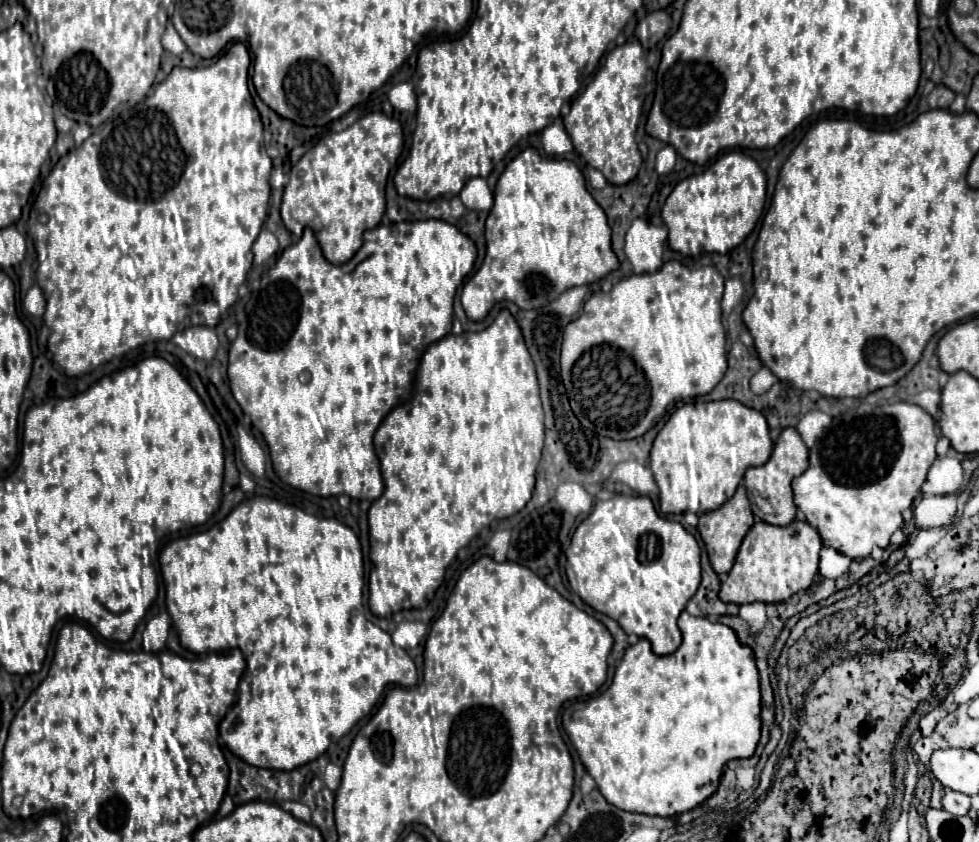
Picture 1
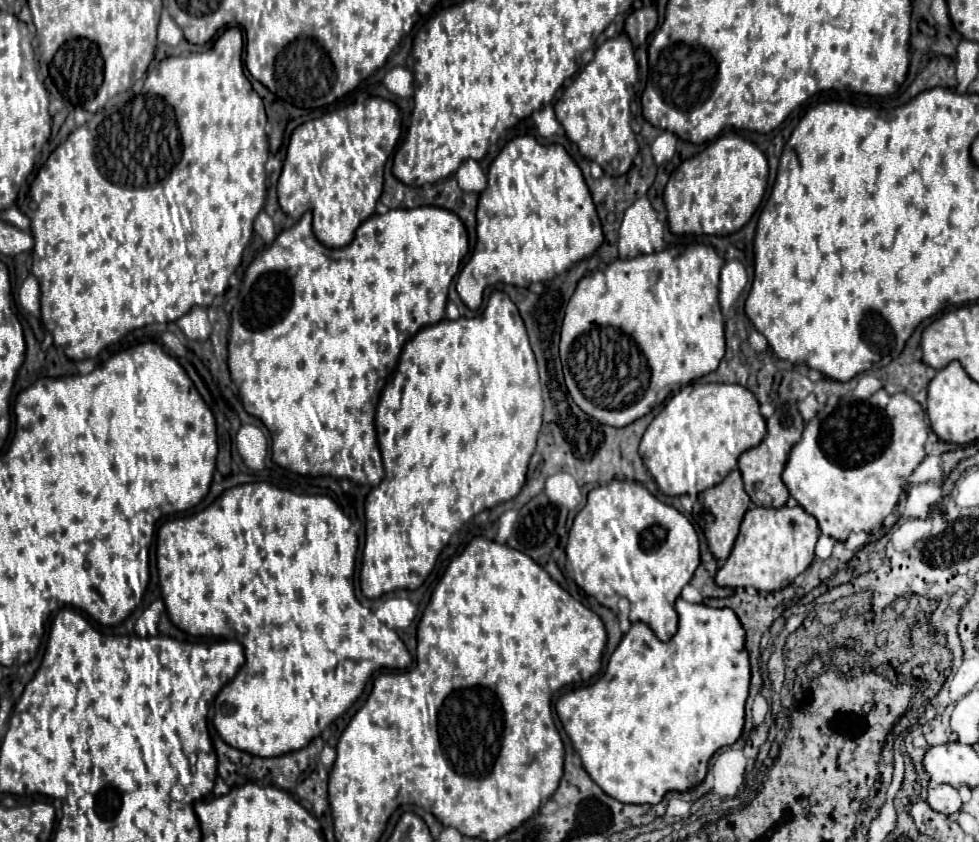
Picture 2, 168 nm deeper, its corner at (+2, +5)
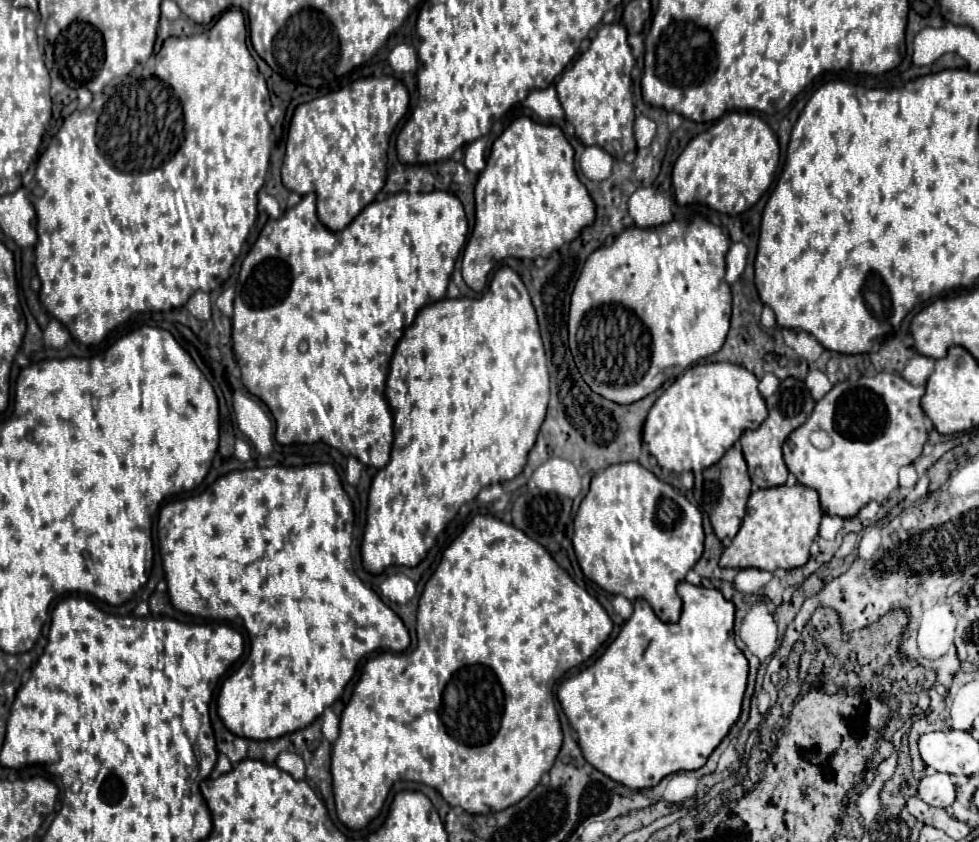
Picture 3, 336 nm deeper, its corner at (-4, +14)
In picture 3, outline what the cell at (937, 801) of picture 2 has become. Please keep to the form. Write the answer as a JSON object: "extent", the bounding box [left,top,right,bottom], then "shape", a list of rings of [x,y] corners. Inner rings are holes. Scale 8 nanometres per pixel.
{"extent":[917,774,955,808],"shape":[[[927,774],[919,780],[917,796],[929,806],[949,808],[955,800],[955,784],[951,782],[949,774]]]}

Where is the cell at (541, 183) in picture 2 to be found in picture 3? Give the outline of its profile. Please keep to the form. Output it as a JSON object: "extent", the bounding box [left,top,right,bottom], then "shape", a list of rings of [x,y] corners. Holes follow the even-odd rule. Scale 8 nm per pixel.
{"extent":[463,116,595,292],"shape":[[[519,116],[493,142],[487,166],[479,174],[479,180],[475,184],[475,226],[463,250],[463,280],[469,288],[479,292],[483,290],[487,274],[493,270],[497,260],[503,260],[507,256],[529,260],[535,260],[537,256],[547,258],[563,244],[575,240],[585,226],[593,224],[593,220],[595,204],[575,174],[573,148],[565,140],[561,128],[553,124],[539,124],[527,116]]]}

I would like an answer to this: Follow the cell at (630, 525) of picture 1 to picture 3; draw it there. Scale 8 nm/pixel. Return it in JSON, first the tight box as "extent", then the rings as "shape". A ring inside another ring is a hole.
{"extent":[571,462,705,622],"shape":[[[621,462],[621,464],[607,466],[605,470],[597,472],[597,474],[591,478],[591,488],[589,488],[587,496],[583,498],[583,502],[581,502],[581,506],[579,506],[579,510],[577,510],[577,514],[575,514],[574,517],[574,533],[571,540],[577,562],[581,570],[583,570],[583,574],[585,574],[589,580],[593,580],[595,584],[599,584],[603,590],[607,590],[607,592],[611,592],[611,594],[623,594],[623,596],[629,598],[631,602],[633,602],[635,598],[645,598],[645,600],[651,604],[653,612],[655,612],[663,622],[677,622],[679,616],[681,616],[681,598],[679,598],[675,586],[677,586],[677,582],[681,582],[681,580],[685,578],[685,574],[695,566],[695,562],[703,555],[703,538],[705,538],[705,534],[703,534],[702,523],[703,515],[699,508],[691,504],[691,502],[689,502],[681,492],[677,492],[671,484],[659,480],[653,472],[649,472],[647,468],[643,468],[643,466],[637,464],[637,462]]]}

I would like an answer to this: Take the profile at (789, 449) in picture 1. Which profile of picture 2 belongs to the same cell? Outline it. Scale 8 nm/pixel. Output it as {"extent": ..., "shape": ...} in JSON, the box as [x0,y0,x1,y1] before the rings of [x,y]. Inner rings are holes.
{"extent":[739,403,805,509],"shape":[[[795,403],[777,407],[775,413],[773,413],[773,417],[767,419],[767,437],[757,447],[745,451],[739,457],[739,471],[743,475],[745,491],[747,491],[747,495],[751,497],[751,501],[755,505],[765,505],[765,507],[779,509],[779,507],[783,507],[787,503],[789,489],[781,481],[781,473],[783,473],[783,469],[787,465],[791,447],[795,443],[799,443],[799,439],[803,435],[803,429],[805,429],[805,423],[803,423],[799,411],[797,411]]]}

